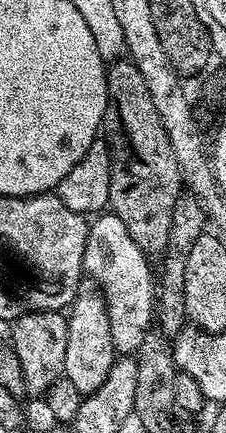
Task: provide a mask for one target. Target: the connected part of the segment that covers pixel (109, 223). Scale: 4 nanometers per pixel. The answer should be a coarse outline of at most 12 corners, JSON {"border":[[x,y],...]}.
{"border":[[124,222],[90,223],[83,272],[98,282],[119,356],[156,319],[156,271]]}

